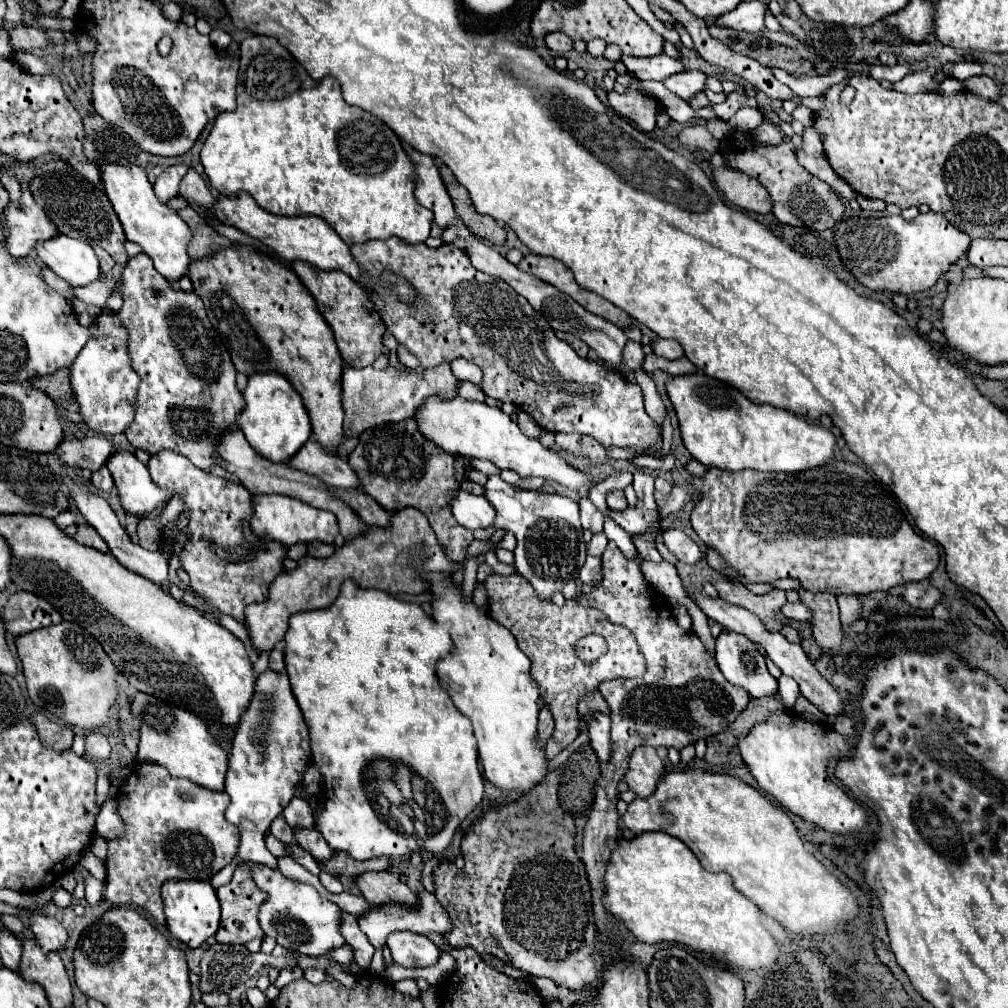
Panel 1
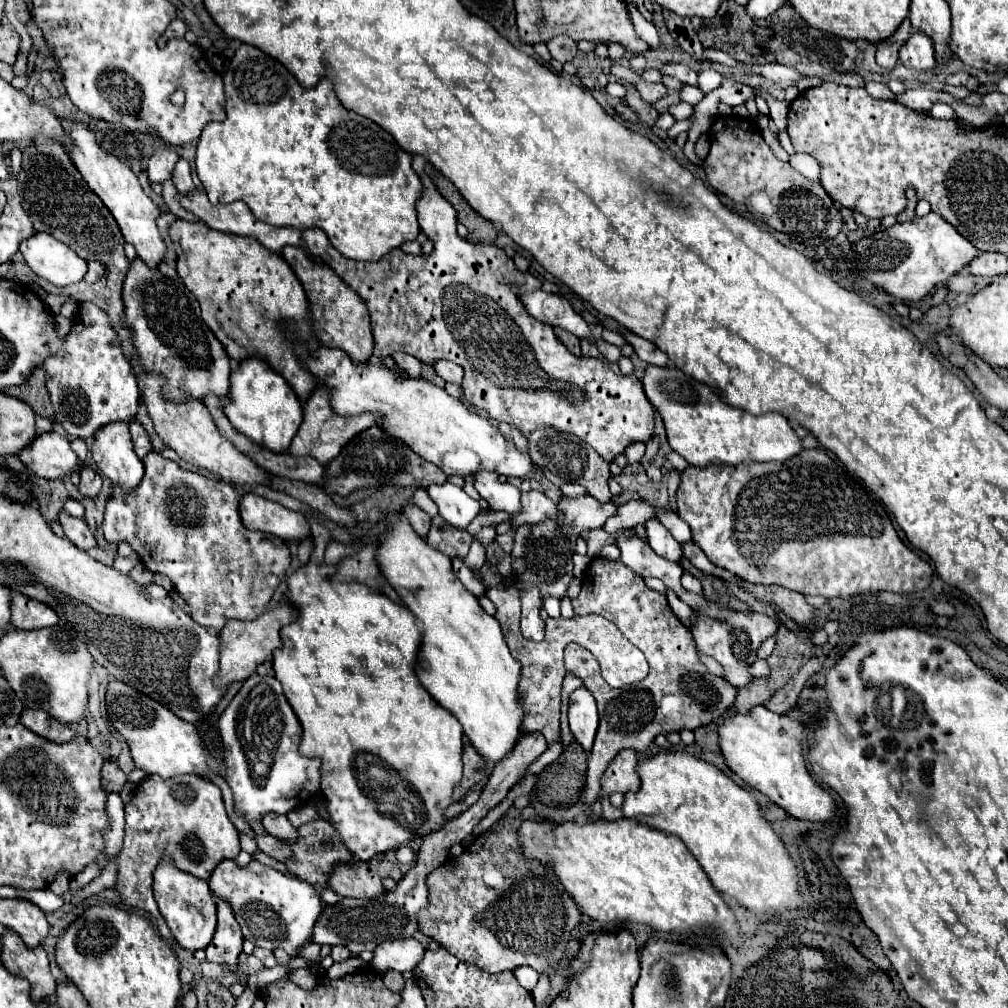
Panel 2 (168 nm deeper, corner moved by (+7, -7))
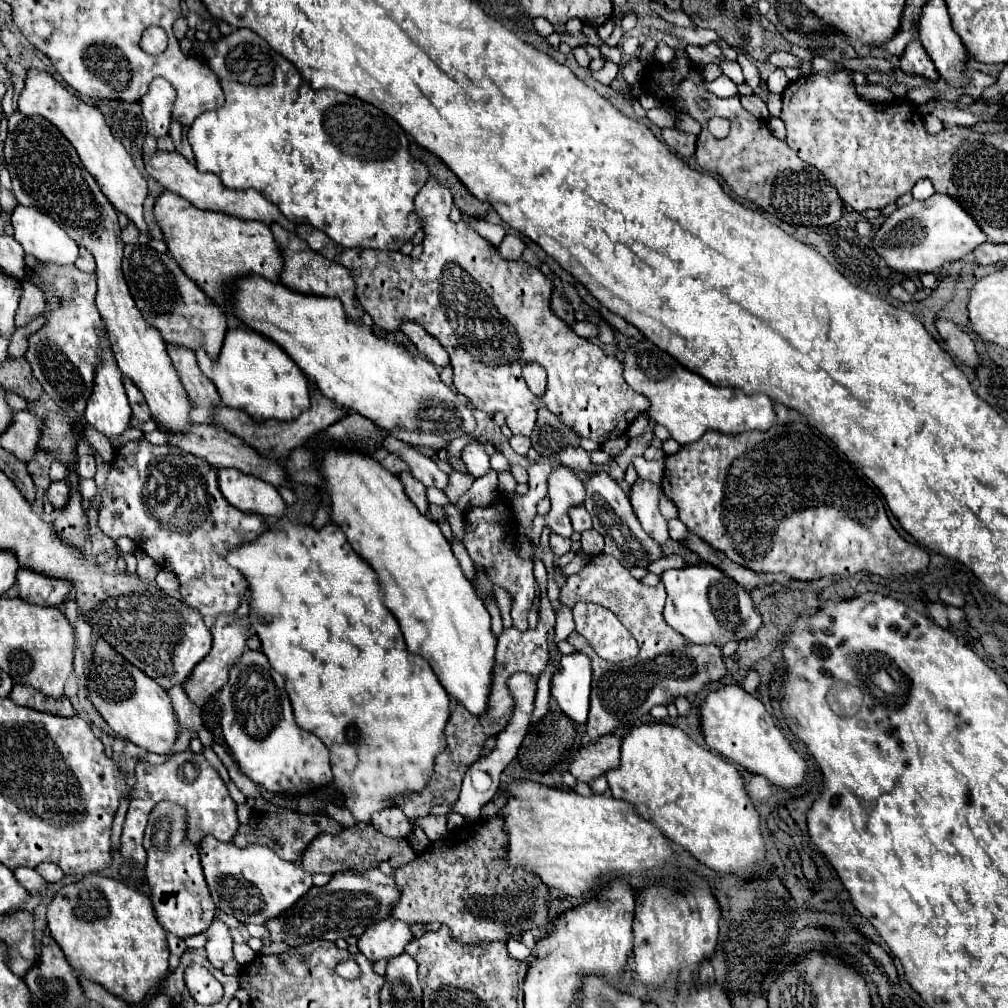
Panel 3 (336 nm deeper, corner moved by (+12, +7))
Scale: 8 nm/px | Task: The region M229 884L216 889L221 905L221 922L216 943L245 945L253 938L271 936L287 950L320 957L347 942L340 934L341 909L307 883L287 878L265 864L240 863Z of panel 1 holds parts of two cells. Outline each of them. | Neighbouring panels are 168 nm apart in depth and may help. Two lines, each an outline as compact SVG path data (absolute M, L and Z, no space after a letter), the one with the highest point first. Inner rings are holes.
M243 862L235 869L232 880L229 884L220 886L216 889L218 901L221 905L221 922L218 931L216 931L216 943L229 944L232 946L245 945L253 938L264 937L264 931L258 923L258 909L264 903L265 893L257 888L252 880L251 870L255 863Z
M258 864L251 870L252 880L265 893L264 903L258 909L258 923L265 936L271 936L287 950L296 950L309 957L320 957L347 942L340 934L341 909L307 883L287 878L280 870Z

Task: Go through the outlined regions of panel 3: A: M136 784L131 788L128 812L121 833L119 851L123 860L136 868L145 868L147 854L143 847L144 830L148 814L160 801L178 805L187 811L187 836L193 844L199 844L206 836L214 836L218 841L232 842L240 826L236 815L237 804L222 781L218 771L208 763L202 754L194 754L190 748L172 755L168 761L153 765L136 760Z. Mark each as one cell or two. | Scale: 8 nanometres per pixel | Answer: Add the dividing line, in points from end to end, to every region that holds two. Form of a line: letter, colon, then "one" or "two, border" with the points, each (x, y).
A: one

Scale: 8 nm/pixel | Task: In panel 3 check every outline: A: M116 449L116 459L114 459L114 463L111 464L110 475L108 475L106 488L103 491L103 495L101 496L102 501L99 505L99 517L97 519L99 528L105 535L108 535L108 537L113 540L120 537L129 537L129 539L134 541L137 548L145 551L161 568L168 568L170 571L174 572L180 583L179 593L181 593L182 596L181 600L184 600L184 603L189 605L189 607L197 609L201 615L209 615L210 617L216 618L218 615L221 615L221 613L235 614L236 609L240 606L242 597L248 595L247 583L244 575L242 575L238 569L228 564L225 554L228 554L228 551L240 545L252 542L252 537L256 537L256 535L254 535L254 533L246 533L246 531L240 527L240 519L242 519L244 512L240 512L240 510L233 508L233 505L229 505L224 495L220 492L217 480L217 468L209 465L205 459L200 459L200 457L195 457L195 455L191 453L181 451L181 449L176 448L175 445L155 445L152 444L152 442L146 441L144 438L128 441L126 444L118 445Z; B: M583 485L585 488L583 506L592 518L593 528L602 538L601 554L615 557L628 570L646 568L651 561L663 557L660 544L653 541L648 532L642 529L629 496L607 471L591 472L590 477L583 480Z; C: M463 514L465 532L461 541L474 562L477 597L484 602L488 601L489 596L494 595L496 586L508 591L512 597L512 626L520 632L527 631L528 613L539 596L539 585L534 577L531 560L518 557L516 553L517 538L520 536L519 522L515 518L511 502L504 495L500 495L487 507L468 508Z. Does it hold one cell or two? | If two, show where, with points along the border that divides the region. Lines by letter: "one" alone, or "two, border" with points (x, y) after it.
A: one
B: one
C: one

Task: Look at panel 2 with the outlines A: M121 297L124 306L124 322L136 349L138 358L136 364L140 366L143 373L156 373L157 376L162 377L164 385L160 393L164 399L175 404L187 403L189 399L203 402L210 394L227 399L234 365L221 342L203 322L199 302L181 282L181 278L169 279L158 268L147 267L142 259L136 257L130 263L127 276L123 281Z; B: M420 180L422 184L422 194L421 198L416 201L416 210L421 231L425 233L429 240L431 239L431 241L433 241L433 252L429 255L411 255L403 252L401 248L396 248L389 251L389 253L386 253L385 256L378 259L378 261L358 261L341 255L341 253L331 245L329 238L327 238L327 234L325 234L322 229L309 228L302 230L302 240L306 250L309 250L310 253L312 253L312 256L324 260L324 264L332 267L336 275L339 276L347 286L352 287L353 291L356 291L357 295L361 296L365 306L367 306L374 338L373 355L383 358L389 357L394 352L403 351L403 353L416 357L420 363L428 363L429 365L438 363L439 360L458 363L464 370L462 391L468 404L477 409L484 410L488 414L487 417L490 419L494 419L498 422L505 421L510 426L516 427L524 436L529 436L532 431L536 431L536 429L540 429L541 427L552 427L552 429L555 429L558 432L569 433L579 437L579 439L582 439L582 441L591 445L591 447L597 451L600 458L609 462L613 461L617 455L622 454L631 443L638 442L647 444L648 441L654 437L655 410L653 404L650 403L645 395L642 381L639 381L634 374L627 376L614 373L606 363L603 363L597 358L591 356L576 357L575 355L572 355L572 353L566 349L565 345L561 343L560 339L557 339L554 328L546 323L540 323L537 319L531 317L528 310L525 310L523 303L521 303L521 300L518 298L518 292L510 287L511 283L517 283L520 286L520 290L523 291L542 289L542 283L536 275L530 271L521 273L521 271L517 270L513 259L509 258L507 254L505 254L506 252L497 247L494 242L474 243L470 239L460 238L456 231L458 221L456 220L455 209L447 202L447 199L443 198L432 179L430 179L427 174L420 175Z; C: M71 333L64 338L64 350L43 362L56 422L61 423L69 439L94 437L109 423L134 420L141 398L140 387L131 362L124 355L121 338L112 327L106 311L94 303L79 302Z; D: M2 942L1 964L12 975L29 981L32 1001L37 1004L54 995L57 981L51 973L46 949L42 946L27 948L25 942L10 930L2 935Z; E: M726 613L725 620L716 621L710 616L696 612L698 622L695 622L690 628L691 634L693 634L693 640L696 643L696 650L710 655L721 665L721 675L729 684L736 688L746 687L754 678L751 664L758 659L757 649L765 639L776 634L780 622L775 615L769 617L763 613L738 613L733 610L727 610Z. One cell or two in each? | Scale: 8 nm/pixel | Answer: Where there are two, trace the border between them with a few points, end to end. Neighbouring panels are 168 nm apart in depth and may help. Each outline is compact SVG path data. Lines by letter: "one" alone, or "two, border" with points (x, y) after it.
A: one
B: one
C: one
D: one
E: one

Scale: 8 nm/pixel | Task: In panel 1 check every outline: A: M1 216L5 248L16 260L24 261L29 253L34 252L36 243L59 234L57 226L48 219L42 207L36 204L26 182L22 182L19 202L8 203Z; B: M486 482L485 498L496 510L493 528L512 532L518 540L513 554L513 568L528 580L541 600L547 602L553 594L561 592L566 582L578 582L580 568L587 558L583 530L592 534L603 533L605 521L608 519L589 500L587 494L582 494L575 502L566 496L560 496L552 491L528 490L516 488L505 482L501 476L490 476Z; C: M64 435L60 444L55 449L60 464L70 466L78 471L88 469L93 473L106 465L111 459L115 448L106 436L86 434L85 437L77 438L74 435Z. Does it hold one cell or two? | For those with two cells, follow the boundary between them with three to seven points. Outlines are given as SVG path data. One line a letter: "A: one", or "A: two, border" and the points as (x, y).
A: one
B: two, border (577, 502), (580, 525), (583, 529)
C: one

